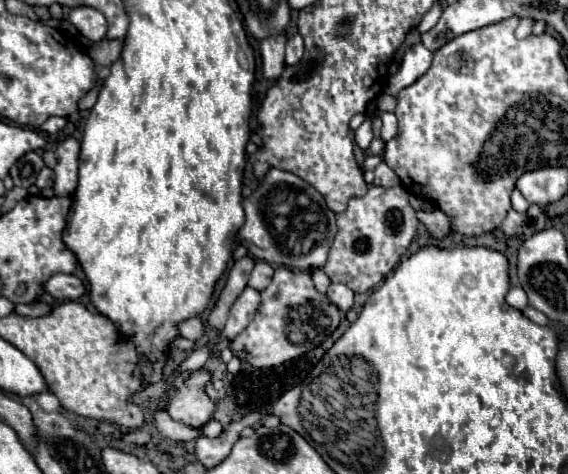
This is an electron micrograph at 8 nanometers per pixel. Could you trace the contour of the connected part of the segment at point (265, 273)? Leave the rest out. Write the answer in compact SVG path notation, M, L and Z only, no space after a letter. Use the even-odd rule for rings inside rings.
M258 261L254 265L254 269L252 269L252 273L250 273L248 285L254 287L254 289L258 289L258 291L264 291L270 285L270 281L272 281L272 273L274 273L272 265L268 265L264 261Z

